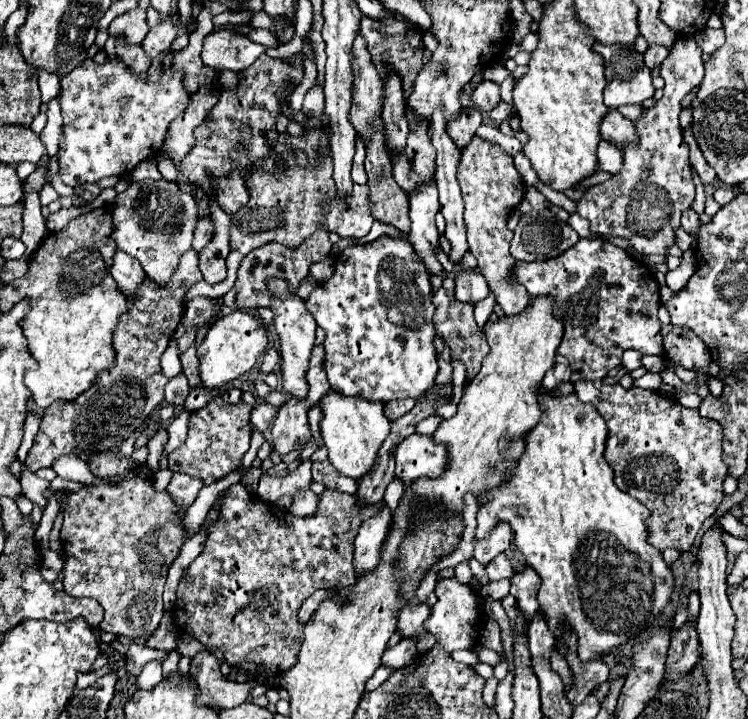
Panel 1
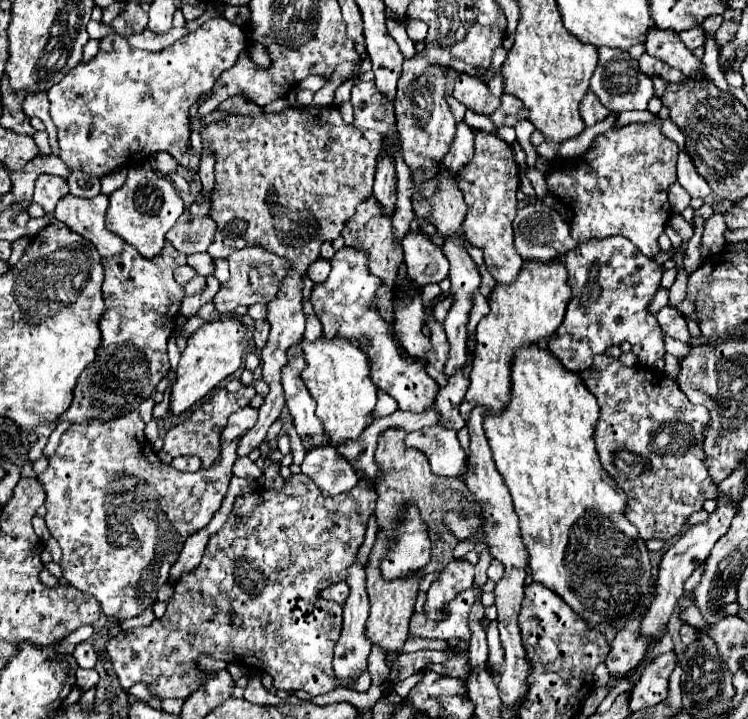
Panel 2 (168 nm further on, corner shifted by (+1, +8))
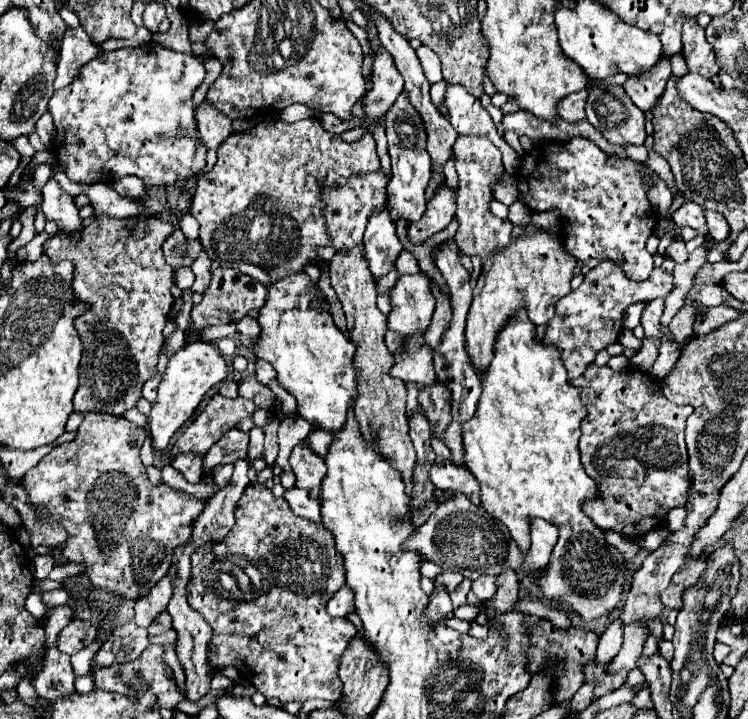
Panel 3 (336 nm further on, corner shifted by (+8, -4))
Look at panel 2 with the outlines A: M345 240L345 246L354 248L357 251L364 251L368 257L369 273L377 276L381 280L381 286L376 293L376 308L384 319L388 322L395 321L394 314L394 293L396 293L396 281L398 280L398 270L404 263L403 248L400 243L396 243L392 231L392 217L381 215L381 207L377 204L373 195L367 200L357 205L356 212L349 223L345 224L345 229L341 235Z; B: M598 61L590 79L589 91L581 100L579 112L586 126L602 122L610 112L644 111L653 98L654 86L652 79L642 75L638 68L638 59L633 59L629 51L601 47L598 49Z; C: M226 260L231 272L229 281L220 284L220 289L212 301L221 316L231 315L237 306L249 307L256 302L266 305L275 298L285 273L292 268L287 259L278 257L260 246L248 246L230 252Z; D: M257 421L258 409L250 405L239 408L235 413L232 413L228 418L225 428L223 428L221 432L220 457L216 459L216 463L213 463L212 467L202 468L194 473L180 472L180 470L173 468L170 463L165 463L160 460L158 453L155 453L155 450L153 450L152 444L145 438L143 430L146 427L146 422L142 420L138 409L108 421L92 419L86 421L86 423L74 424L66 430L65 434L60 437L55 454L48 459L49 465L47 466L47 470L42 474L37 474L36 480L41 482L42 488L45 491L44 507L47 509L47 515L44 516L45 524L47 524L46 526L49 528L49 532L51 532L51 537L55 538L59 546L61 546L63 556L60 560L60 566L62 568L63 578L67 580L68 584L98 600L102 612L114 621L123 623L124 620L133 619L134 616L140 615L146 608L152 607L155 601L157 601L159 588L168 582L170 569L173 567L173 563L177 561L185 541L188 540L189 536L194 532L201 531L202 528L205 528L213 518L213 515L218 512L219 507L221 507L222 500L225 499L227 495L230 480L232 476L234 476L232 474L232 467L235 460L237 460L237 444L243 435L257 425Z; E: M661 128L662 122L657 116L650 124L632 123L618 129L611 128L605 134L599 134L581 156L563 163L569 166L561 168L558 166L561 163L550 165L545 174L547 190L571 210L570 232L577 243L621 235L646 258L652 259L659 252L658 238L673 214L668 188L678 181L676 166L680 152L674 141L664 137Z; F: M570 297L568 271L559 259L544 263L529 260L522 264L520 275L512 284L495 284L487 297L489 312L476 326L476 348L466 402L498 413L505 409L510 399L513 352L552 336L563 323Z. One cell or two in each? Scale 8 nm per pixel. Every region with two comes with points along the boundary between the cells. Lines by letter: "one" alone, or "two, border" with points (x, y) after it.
A: one
B: two, border (589, 89), (598, 100), (609, 112)
C: one
D: one
E: one
F: one

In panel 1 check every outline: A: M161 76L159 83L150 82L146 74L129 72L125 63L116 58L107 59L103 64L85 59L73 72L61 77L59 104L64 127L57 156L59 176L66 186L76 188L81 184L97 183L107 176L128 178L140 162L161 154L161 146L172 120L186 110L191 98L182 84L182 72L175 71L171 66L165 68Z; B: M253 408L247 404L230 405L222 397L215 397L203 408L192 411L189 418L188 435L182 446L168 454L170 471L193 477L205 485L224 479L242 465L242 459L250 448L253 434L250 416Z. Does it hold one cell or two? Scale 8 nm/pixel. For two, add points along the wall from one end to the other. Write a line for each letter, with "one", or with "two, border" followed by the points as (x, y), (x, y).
A: one
B: one

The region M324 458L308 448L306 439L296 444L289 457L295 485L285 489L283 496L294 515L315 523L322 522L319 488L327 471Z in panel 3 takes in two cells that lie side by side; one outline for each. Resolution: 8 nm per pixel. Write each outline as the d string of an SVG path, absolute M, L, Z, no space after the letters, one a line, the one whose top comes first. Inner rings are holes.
M306 439L291 449L289 463L295 474L295 485L310 491L310 496L319 499L319 488L324 479L327 466L321 456L308 448Z
M298 485L285 489L283 498L286 499L294 515L315 523L322 522L321 505L319 499L310 496L310 491Z

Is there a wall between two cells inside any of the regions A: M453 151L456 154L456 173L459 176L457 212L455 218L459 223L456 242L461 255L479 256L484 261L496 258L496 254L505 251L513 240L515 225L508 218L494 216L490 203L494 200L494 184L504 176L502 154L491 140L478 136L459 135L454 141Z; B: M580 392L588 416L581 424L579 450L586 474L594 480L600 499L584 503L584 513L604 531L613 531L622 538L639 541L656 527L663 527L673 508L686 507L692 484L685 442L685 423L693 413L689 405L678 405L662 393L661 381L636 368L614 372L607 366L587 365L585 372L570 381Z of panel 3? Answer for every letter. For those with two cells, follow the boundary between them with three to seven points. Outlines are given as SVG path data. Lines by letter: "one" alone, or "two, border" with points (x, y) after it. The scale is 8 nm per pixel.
A: one
B: one

